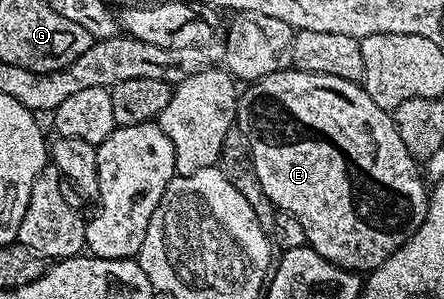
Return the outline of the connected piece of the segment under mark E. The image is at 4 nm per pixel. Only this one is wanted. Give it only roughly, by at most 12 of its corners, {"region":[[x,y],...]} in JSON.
{"region":[[349,79],[238,96],[256,177],[369,273],[426,216],[391,112]]}

